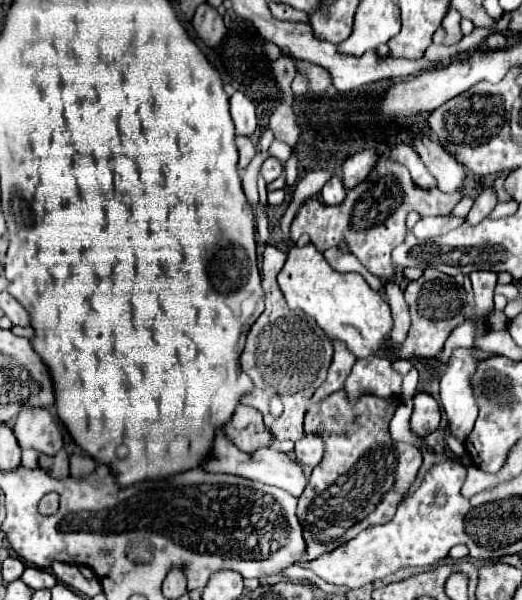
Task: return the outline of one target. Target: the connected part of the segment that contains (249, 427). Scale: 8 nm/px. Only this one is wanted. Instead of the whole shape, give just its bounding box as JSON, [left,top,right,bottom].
[225,405,273,453]

